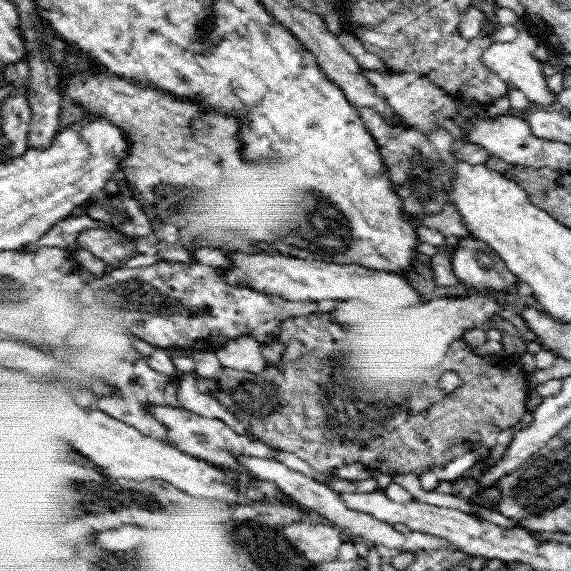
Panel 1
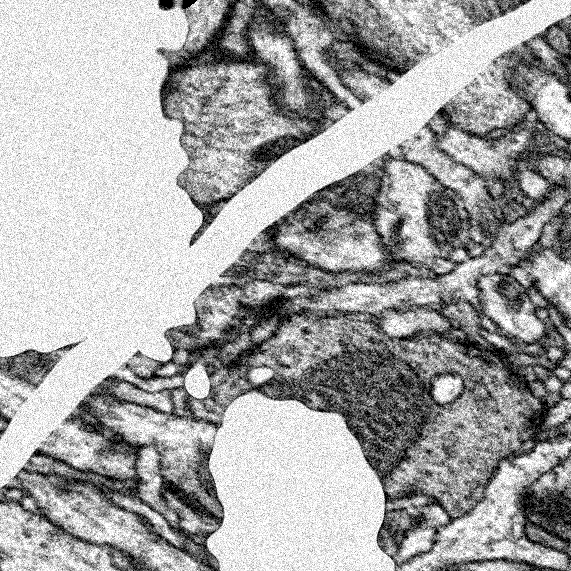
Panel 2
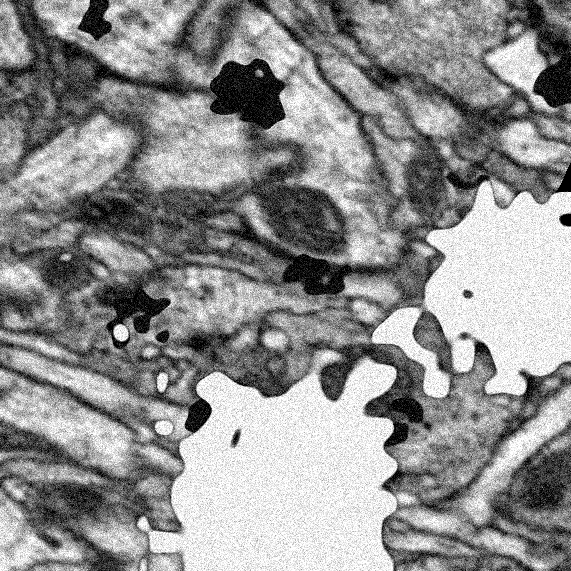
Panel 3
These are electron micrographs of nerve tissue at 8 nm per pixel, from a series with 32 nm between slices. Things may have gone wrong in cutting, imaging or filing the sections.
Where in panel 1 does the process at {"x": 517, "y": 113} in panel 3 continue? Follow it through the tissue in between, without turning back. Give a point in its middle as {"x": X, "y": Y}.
{"x": 518, "y": 101}

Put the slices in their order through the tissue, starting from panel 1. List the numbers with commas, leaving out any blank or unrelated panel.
1, 3, 2

